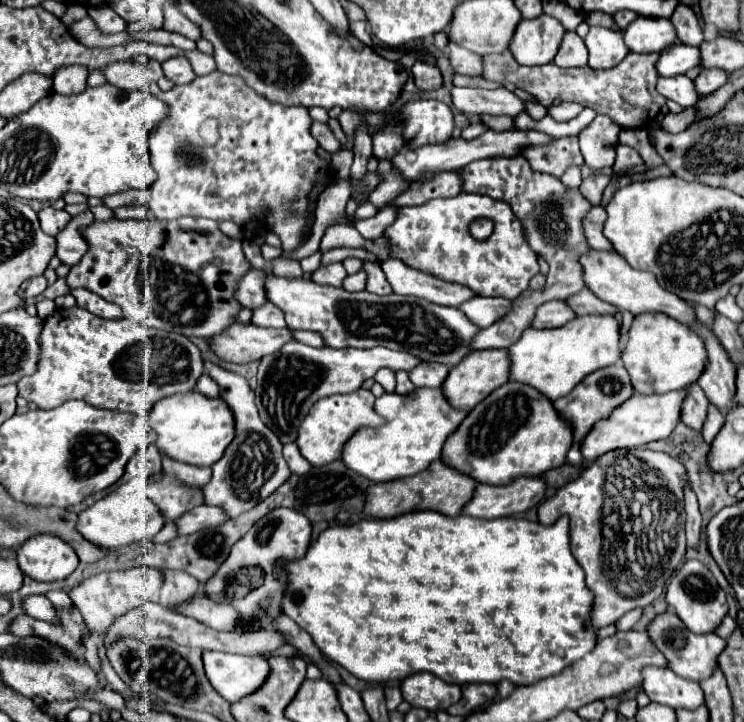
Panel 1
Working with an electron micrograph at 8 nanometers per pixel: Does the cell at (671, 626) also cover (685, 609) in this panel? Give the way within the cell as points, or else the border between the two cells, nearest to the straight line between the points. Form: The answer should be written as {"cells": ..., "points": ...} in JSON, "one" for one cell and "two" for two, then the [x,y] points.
{"cells":"two","points":[[669,609],[676,613],[676,616],[685,624],[689,631],[695,632],[697,635],[714,633]]}

